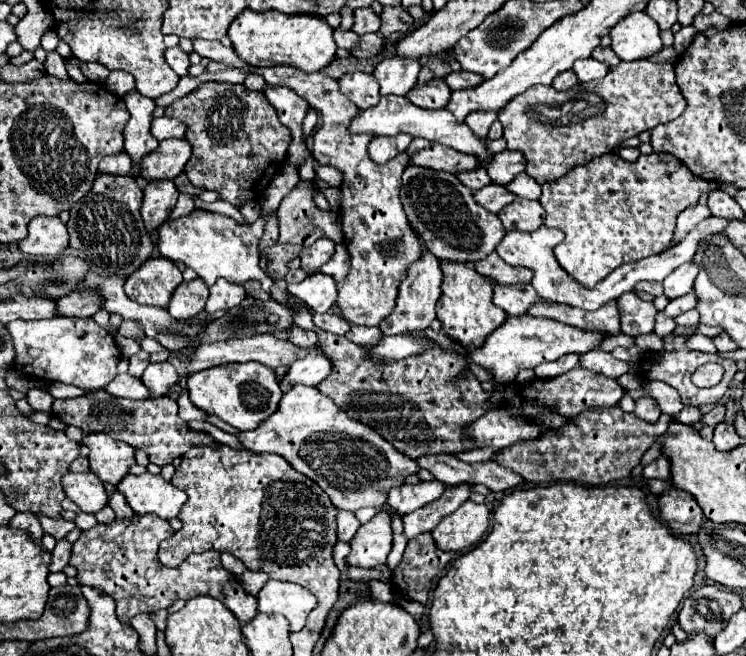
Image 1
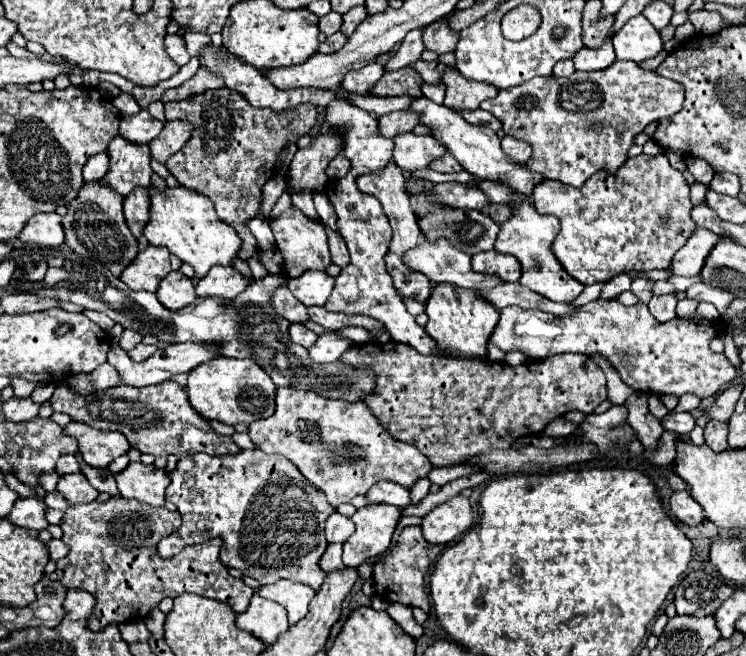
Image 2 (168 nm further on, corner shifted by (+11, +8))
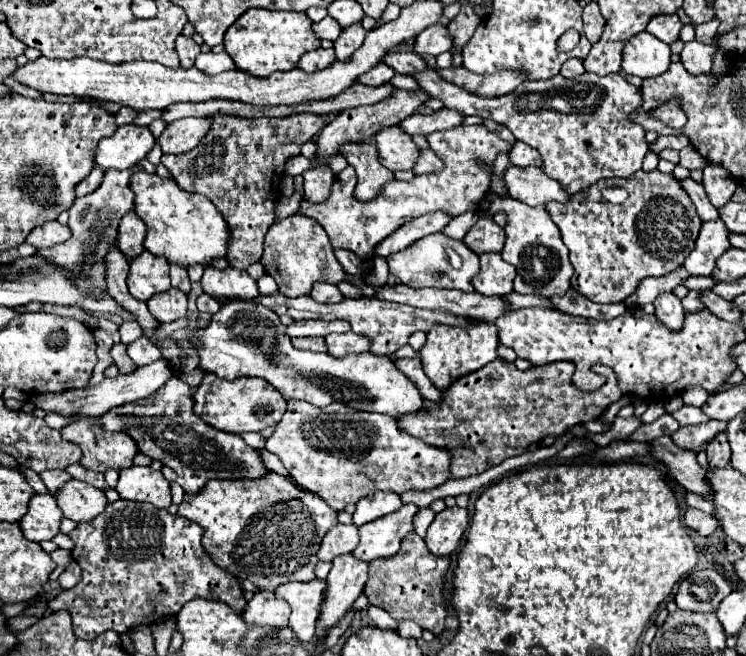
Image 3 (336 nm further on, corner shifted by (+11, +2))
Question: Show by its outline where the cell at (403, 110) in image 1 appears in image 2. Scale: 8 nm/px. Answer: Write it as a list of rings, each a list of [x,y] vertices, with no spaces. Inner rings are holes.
[[[426,96],[414,98],[408,110],[416,112],[420,116],[420,124],[424,124],[430,130],[430,134],[450,150],[450,154],[462,164],[464,170],[468,170],[480,178],[486,178],[486,180],[504,180],[512,190],[518,190],[524,194],[532,194],[532,188],[538,182],[542,182],[544,176],[532,174],[524,164],[514,164],[512,160],[508,160],[504,156],[504,152],[500,150],[500,138],[490,128],[472,126],[460,116],[460,112],[440,106],[436,102],[428,100]]]

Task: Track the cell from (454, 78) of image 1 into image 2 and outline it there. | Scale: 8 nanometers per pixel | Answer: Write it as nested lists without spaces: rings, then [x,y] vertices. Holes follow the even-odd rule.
[[[418,60],[416,64],[412,64],[412,68],[414,68],[416,72],[420,72],[420,76],[424,78],[424,82],[428,82],[428,84],[438,84],[438,82],[442,82],[442,74],[444,74],[444,70],[446,70],[446,66],[440,64],[438,60],[436,60],[436,62]]]

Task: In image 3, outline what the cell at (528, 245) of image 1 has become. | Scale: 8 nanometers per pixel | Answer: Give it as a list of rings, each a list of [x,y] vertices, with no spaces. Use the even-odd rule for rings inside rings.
[[[490,192],[486,200],[494,202],[484,202],[482,206],[482,216],[492,217],[498,210],[504,210],[508,214],[508,224],[506,224],[506,244],[502,250],[502,258],[516,268],[516,278],[514,278],[514,292],[518,294],[534,294],[534,296],[556,296],[564,294],[570,286],[572,278],[572,264],[568,260],[568,248],[562,242],[558,226],[552,222],[546,206],[528,206],[524,202],[518,202],[514,198],[500,198],[498,194]]]

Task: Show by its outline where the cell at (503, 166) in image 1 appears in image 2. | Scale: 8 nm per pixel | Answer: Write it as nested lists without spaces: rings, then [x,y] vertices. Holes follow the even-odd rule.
[[[508,136],[502,138],[502,150],[506,152],[506,156],[510,160],[516,160],[516,164],[524,164],[532,152],[532,148],[528,144],[524,144],[522,140],[516,140],[516,138],[508,138]]]

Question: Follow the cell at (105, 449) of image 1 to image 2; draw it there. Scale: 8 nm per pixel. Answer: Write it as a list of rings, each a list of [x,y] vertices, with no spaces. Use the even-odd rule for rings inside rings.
[[[74,420],[64,428],[64,434],[74,436],[78,440],[78,448],[84,456],[84,462],[94,468],[108,468],[112,460],[130,450],[128,440],[120,432],[96,430],[88,424]]]

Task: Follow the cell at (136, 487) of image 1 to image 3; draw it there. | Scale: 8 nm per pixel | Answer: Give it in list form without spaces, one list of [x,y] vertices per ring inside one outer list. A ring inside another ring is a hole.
[[[130,466],[120,470],[116,492],[124,500],[150,502],[158,508],[168,508],[172,504],[170,482],[162,472],[152,470],[150,466]]]

